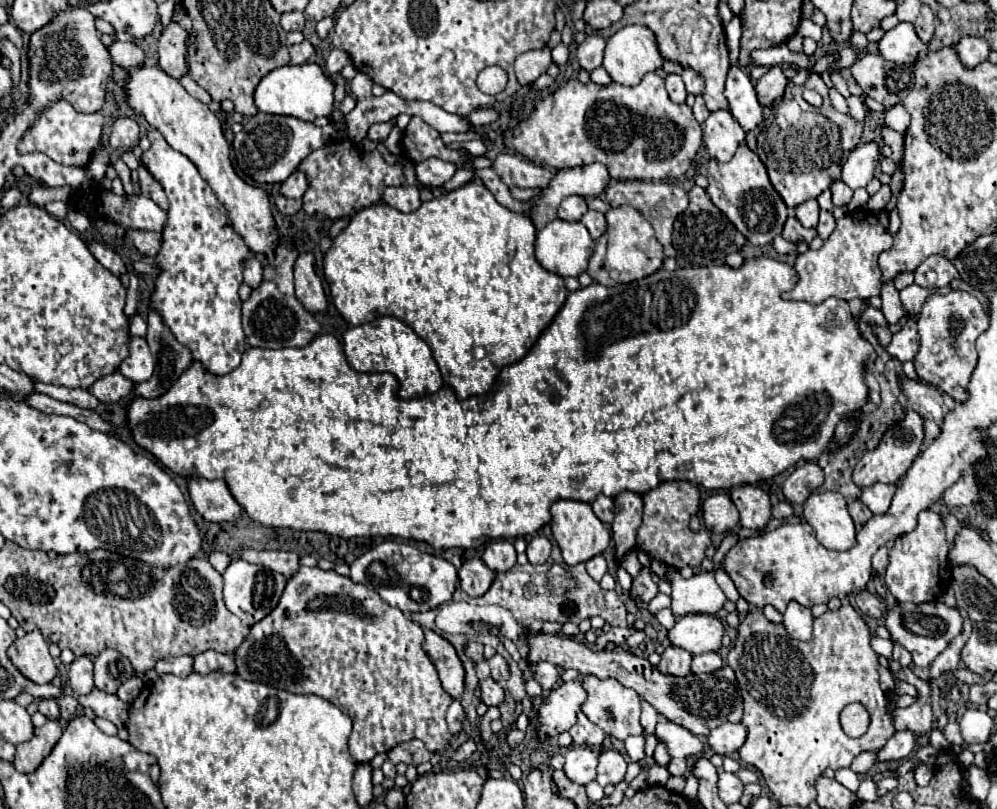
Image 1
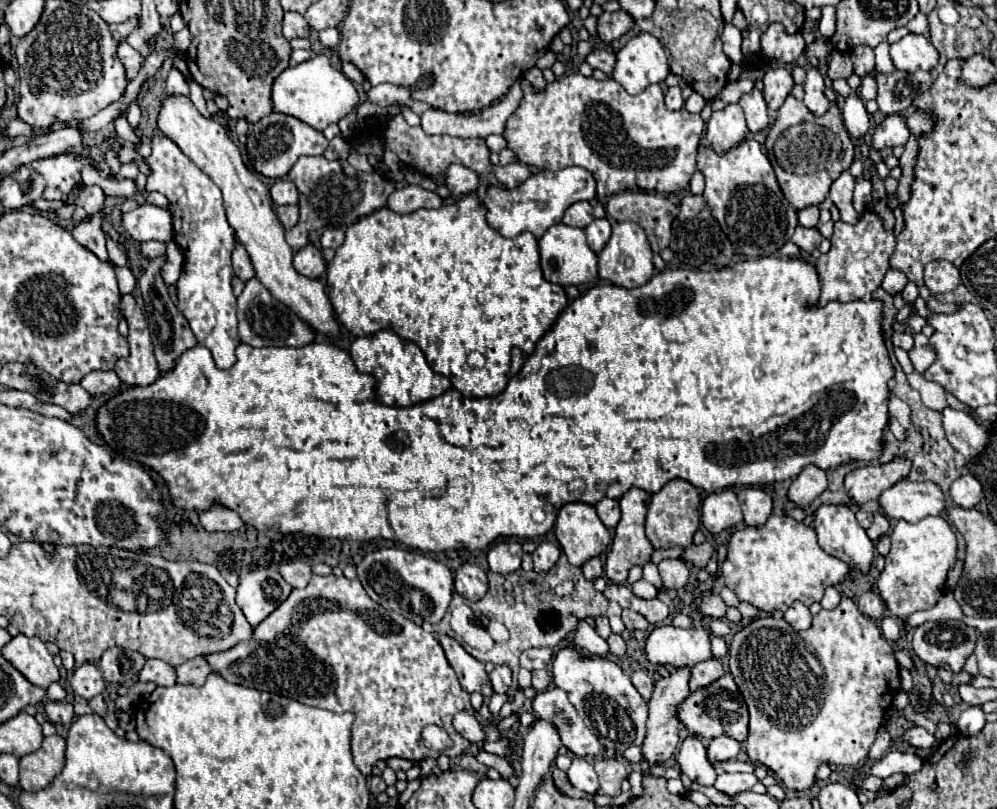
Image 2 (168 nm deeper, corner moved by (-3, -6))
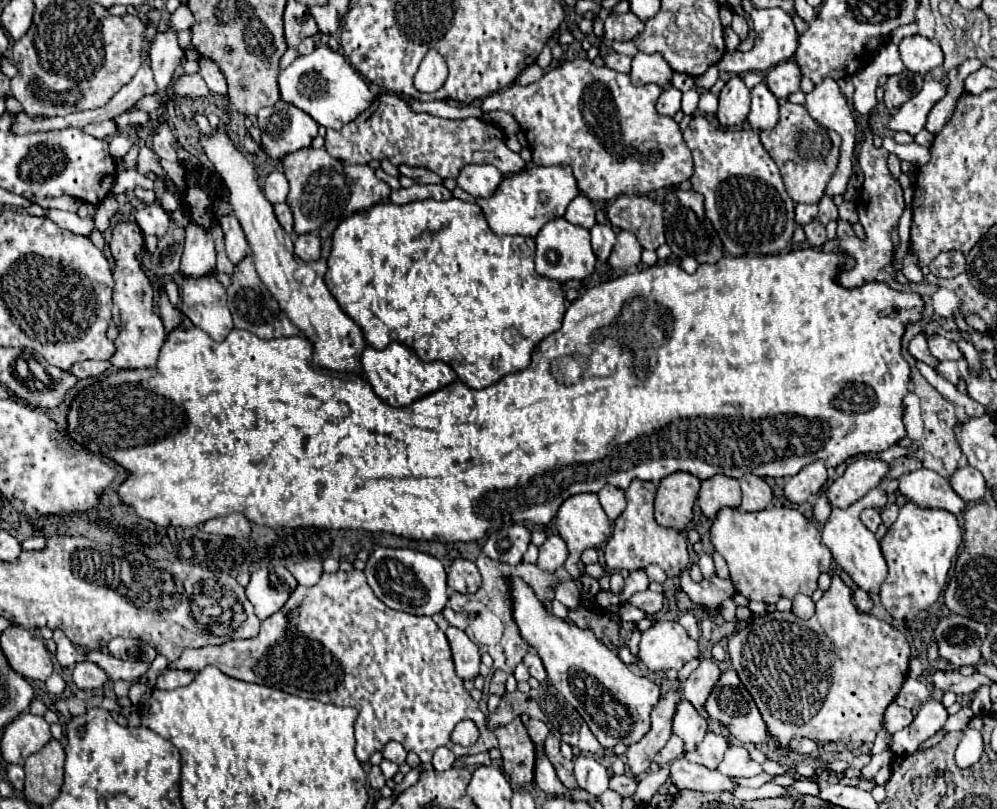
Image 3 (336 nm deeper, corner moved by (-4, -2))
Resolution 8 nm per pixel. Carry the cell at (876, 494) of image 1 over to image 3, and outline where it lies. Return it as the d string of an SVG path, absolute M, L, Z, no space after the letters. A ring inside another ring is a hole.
M918 469L900 477L900 491L906 499L918 503L920 507L944 509L954 515L962 513L968 505L954 493L948 479L930 469Z

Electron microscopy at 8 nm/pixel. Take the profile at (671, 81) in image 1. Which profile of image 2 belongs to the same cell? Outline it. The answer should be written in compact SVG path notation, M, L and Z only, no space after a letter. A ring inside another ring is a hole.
M669 87L665 93L665 105L671 111L679 111L683 107L683 95L681 95L681 87Z

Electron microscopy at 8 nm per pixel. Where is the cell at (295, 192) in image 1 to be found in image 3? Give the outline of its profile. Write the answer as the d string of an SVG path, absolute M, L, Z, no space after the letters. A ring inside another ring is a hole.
M274 171L266 177L264 181L264 195L266 199L274 205L274 203L284 203L286 195L288 195L288 181L284 177L284 173Z

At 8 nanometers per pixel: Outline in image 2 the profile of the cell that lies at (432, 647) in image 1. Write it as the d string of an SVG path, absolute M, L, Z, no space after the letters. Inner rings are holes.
M437 635L437 641L441 643L449 665L453 667L453 671L459 677L461 687L467 693L481 693L483 697L491 697L493 695L493 687L489 681L489 675L485 673L483 663L479 663L477 659L473 659L455 639L451 639L449 635Z

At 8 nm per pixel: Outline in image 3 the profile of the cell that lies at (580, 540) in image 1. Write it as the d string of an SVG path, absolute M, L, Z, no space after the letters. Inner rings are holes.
M580 493L580 495L568 497L560 505L558 515L556 515L556 527L558 527L560 537L566 541L568 549L570 549L570 555L564 563L564 569L572 575L572 579L578 579L580 577L580 569L578 569L580 553L588 547L598 547L608 539L608 535L611 535L611 521L608 519L608 515L604 513L596 493Z

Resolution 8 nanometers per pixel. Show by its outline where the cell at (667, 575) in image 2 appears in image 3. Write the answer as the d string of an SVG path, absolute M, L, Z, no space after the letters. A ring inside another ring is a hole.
M634 479L630 487L626 489L626 509L620 513L620 517L614 521L612 539L606 543L606 565L610 571L636 571L646 569L648 565L660 565L668 577L678 577L682 569L688 567L688 551L686 551L686 537L680 531L674 531L670 527L660 527L654 519L654 495L656 487L650 481Z

